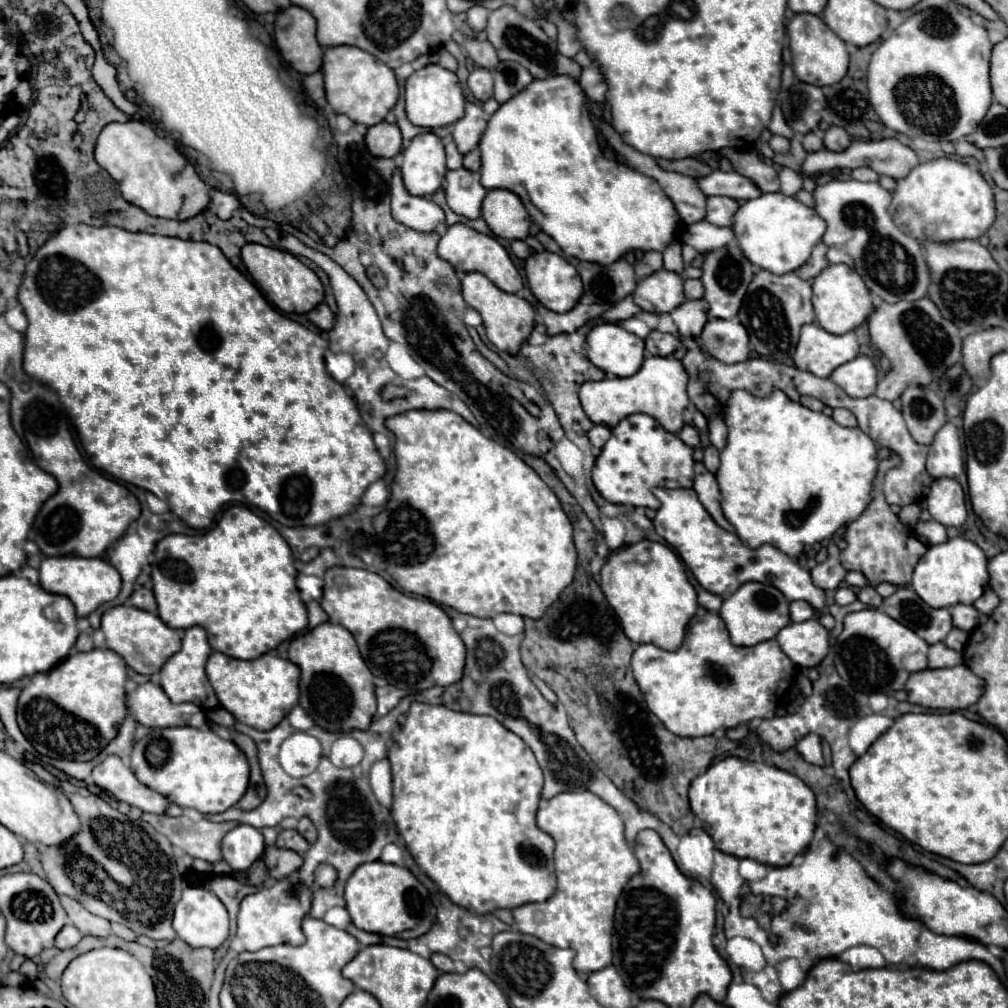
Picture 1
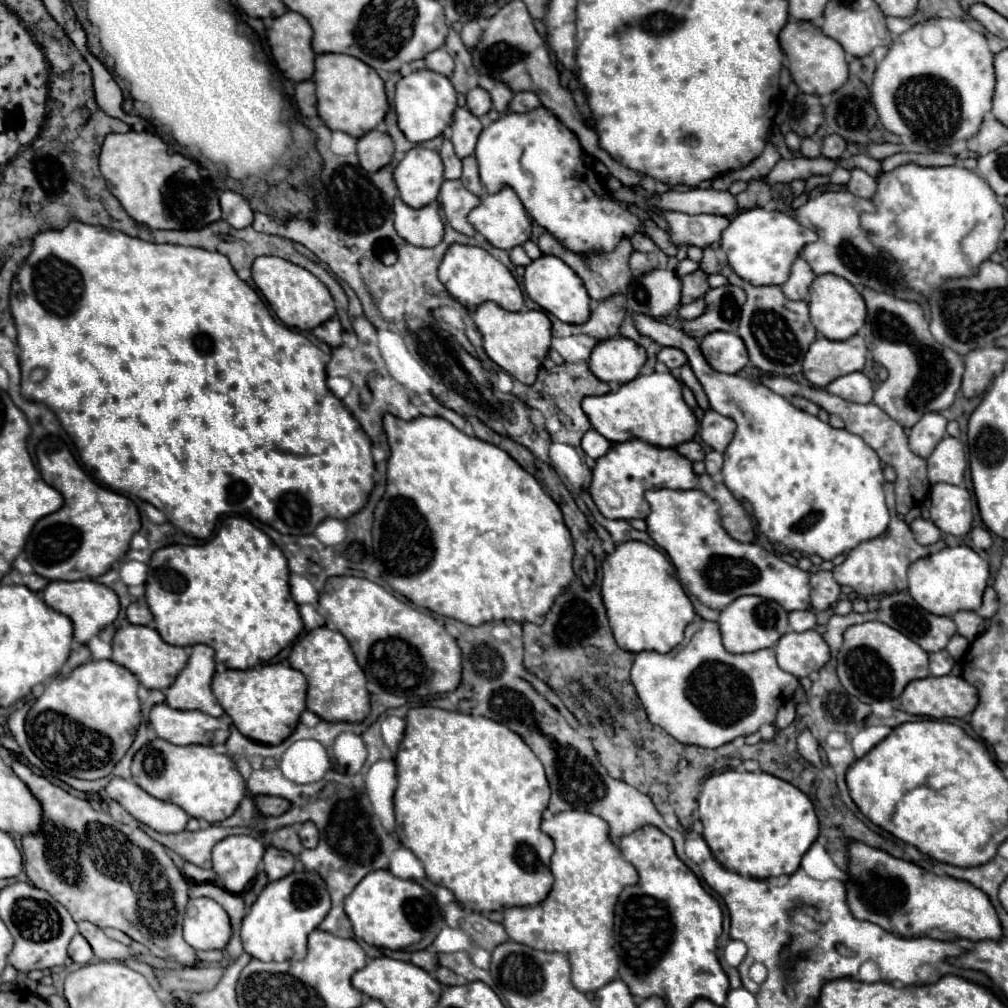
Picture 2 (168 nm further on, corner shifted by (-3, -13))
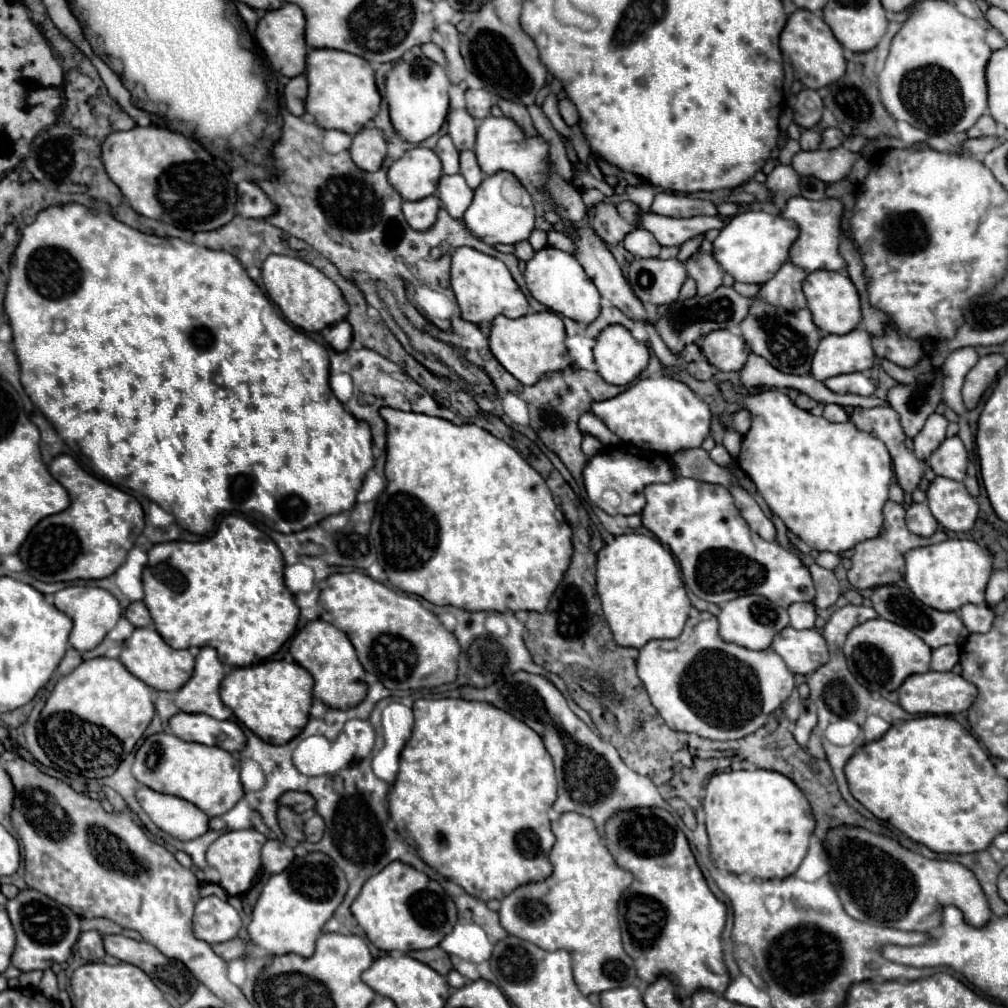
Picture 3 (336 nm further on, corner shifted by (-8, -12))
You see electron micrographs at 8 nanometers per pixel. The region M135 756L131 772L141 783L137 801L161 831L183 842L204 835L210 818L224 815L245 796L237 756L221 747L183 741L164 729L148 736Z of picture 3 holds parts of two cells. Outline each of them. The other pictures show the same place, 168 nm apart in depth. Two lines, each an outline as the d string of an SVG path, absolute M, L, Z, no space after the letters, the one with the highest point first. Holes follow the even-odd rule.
M164 729L148 736L135 756L131 772L141 786L186 799L202 808L211 818L224 815L245 796L237 756L221 747L183 741Z
M146 786L138 788L136 797L150 820L173 838L185 842L209 831L211 817L186 799L158 793Z

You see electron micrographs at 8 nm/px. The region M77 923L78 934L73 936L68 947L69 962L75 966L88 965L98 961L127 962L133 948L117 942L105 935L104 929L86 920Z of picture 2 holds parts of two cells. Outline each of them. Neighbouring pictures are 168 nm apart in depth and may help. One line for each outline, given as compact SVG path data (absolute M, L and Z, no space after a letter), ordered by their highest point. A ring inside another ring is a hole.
M86 920L77 923L78 933L89 942L93 949L95 960L127 962L133 948L117 942L105 935L104 929L90 924Z
M79 933L73 936L69 943L68 959L71 963L72 960L77 962L75 966L88 965L88 963L95 961L93 949L90 948L89 942Z

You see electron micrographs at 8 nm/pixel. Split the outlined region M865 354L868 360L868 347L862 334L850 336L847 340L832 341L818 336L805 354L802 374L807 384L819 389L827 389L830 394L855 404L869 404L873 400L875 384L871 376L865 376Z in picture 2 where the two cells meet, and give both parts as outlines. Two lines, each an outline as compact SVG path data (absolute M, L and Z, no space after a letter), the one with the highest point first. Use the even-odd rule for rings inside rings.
M862 334L842 341L818 336L805 354L802 374L812 387L827 389L840 376L865 371L865 354L868 360L869 351Z
M858 371L840 376L827 386L827 390L855 404L869 404L873 400L875 384L871 376L867 378L866 374L865 371Z

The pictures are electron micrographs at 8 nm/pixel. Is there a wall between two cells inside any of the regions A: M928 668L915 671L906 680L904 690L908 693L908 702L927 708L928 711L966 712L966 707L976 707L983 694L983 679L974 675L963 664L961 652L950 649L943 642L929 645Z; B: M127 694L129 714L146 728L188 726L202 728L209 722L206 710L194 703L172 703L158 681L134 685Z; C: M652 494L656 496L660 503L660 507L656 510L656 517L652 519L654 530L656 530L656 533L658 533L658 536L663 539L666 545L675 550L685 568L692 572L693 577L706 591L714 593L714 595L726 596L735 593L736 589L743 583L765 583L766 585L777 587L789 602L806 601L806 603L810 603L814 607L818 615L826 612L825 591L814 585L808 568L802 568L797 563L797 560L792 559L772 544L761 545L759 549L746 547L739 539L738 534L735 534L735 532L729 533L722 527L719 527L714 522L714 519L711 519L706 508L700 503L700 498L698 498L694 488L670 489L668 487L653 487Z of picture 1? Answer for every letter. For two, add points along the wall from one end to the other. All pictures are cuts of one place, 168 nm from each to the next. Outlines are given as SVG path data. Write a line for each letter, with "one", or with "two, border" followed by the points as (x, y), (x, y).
A: two, border (962, 664), (945, 667), (928, 668)
B: one
C: one

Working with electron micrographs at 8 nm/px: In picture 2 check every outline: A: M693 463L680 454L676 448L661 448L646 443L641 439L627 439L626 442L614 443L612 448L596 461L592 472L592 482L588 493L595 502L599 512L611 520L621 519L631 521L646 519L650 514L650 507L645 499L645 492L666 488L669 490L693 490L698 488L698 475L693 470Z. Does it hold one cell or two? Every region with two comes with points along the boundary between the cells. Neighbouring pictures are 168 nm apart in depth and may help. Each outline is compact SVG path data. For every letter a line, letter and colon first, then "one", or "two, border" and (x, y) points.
A: one

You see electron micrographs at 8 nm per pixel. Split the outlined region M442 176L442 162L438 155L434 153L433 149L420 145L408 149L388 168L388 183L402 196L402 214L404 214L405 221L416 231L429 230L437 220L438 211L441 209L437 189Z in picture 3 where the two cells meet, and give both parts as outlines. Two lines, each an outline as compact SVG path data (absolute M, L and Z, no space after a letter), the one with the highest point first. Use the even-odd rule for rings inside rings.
M420 145L408 149L400 159L393 161L387 172L388 183L406 201L437 195L442 176L442 162L438 155L433 149Z
M430 195L418 201L403 200L401 208L410 227L416 231L427 231L437 220L441 202L438 195Z

